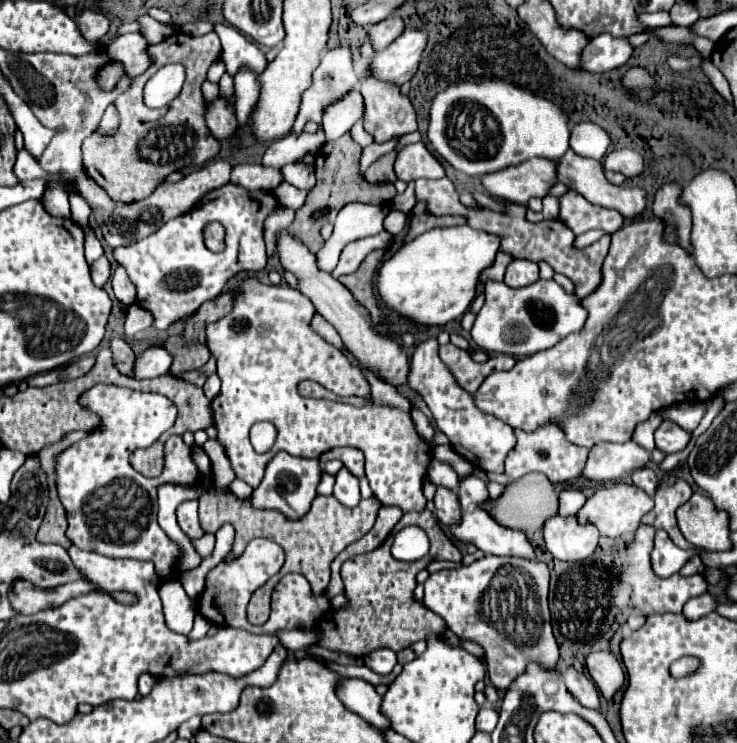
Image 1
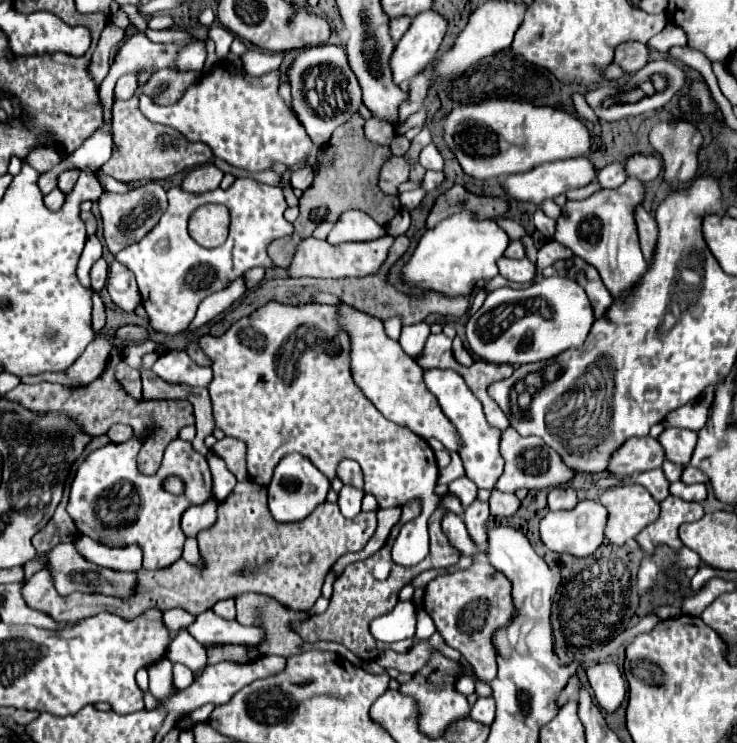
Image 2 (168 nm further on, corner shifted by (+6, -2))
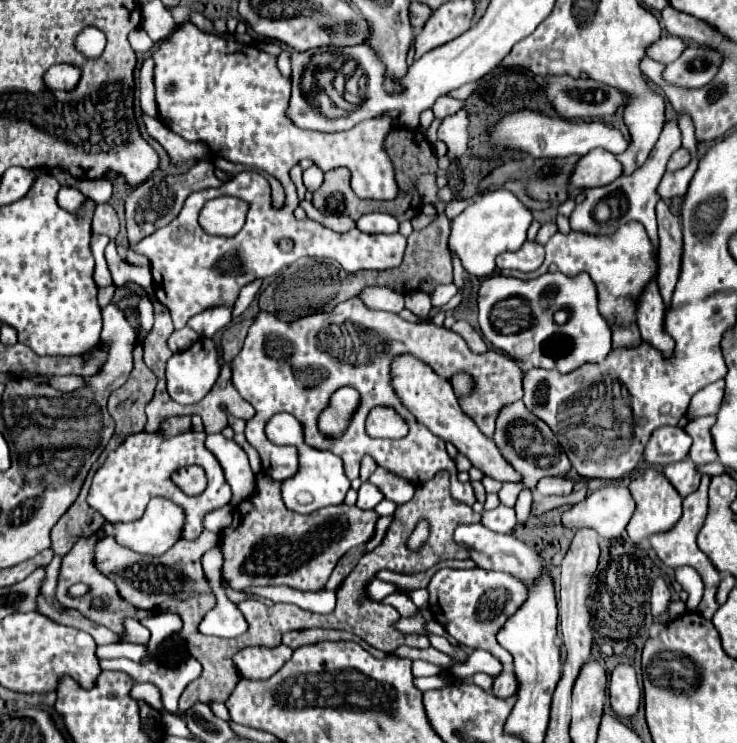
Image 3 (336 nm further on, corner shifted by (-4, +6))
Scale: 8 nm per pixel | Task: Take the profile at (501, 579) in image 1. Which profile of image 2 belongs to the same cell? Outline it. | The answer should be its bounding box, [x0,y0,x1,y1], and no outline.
[424,559,512,681]

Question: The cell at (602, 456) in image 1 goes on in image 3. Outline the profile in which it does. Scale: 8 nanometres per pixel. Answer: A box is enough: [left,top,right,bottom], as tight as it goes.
[644,427,692,465]

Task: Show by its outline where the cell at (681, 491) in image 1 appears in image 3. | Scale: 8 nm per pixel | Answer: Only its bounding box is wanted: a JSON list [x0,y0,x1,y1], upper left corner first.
[648,475,720,619]

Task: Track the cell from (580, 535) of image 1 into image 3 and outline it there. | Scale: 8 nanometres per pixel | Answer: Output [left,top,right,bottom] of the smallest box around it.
[560,485,634,539]

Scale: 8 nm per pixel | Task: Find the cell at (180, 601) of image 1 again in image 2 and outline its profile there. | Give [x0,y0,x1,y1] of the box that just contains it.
[166,629,207,672]

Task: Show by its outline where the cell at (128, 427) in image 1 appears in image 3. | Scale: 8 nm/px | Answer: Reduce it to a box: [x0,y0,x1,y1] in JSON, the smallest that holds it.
[88,430,232,539]

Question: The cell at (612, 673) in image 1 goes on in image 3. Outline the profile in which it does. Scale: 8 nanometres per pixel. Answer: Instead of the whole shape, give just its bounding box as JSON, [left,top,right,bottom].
[608,665,640,717]

